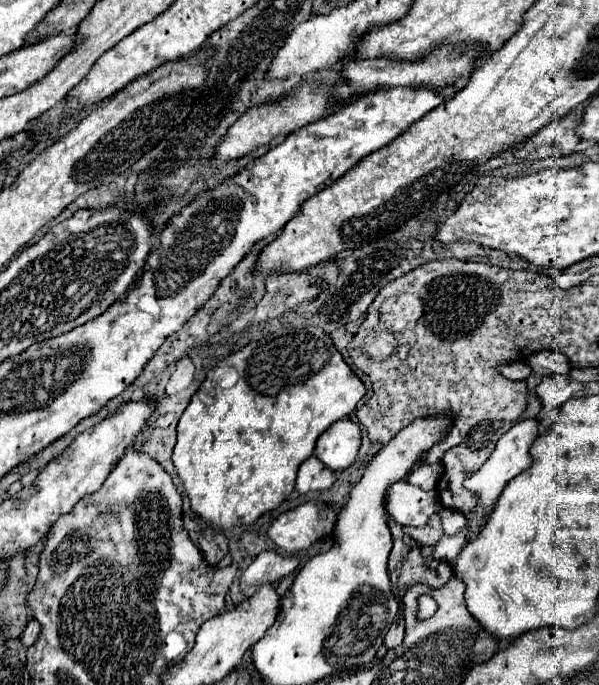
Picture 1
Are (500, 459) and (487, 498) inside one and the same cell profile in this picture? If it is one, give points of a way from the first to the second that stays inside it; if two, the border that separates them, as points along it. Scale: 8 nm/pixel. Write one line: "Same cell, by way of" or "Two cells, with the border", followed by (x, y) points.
Same cell, by way of (491, 479)

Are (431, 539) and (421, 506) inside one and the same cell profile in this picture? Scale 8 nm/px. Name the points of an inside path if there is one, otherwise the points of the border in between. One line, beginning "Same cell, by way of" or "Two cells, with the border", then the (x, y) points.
Two cells, with the border (403, 526), (414, 526), (419, 528), (423, 527), (424, 525), (428, 524), (428, 521), (430, 520), (430, 517), (433, 514), (439, 513)

